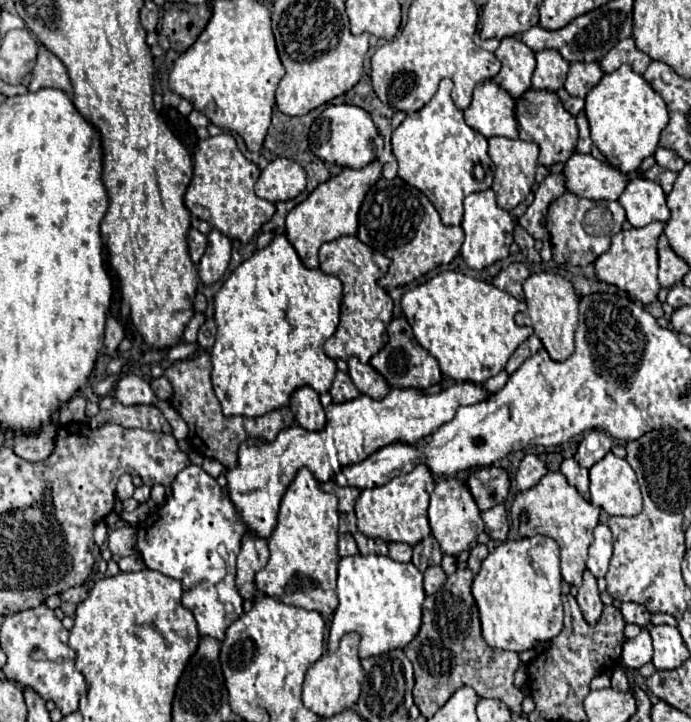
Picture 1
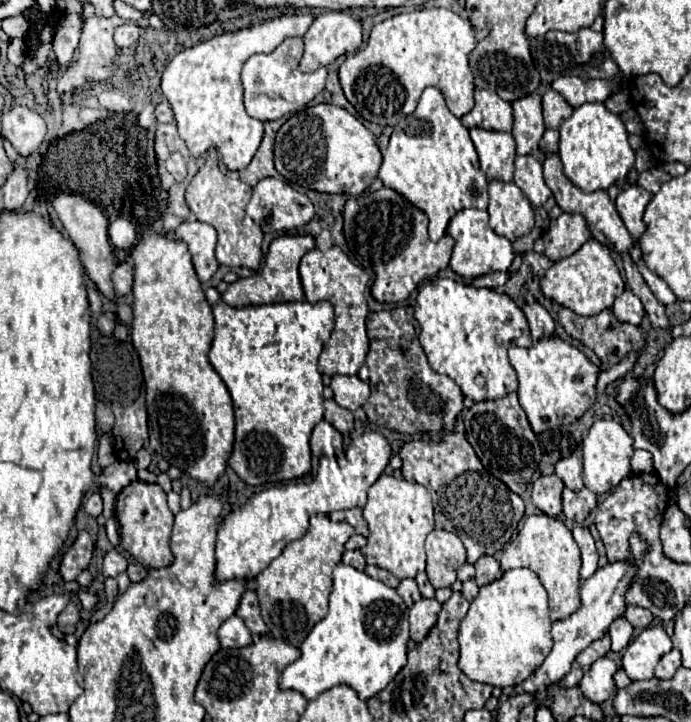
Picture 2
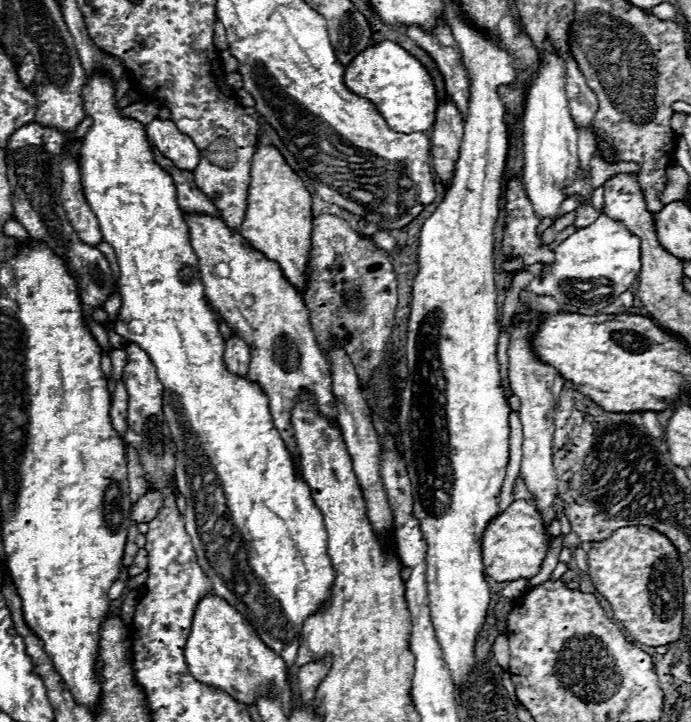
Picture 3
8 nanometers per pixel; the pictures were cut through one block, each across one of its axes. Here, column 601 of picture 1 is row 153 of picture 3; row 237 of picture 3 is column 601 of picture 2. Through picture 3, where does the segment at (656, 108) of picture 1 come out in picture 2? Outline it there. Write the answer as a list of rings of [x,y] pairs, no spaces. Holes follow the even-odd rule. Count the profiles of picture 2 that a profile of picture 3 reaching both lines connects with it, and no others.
[[[586,102],[574,108],[574,114],[560,126],[560,150],[564,174],[584,192],[608,190],[626,178],[634,168],[635,152],[628,144],[628,132],[622,118],[610,112],[602,102]]]

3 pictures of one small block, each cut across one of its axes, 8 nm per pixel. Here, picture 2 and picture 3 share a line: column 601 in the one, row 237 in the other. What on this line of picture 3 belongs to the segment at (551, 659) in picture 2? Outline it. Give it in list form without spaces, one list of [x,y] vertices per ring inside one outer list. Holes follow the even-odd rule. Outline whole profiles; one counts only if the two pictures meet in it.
[[[602,214],[596,222],[592,222],[586,228],[580,228],[572,236],[568,236],[562,244],[554,248],[556,260],[550,266],[544,266],[544,278],[532,280],[526,288],[538,296],[552,296],[562,304],[576,306],[578,312],[596,312],[612,304],[622,292],[626,292],[638,278],[640,272],[640,238],[628,232],[628,228],[620,220],[612,220],[606,214]],[[594,278],[606,278],[606,286],[594,288],[592,292],[572,292],[570,282],[580,280],[594,280]]]

